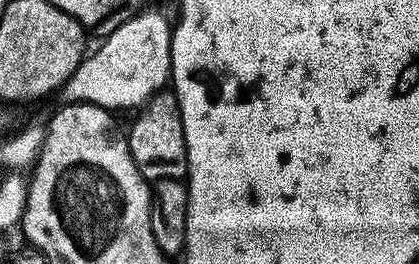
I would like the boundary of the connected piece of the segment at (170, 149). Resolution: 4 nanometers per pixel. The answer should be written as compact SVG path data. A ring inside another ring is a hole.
M163 88L158 93L153 94L146 102L145 106L137 111L138 119L128 126L128 141L132 160L136 160L136 168L151 183L159 182L165 178L176 178L179 180L186 178L186 141L184 140L184 120L180 116L180 104L174 94L173 89Z

